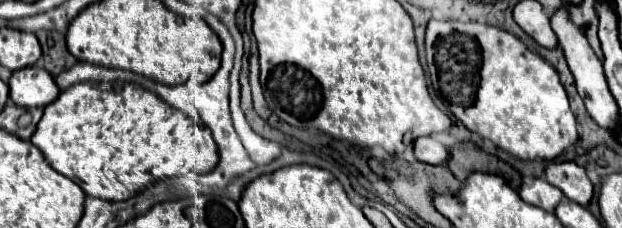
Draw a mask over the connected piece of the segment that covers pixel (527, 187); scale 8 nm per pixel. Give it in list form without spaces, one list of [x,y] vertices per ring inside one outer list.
[[[526,179],[522,187],[518,189],[518,195],[530,203],[536,205],[544,211],[554,211],[556,205],[564,199],[562,191],[558,191],[554,185],[550,185],[546,179]]]

